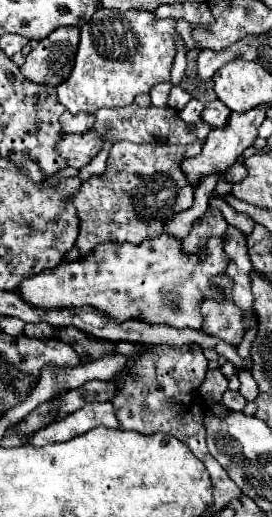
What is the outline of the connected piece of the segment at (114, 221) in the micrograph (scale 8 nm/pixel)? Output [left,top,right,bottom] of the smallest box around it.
[73,141,193,255]

